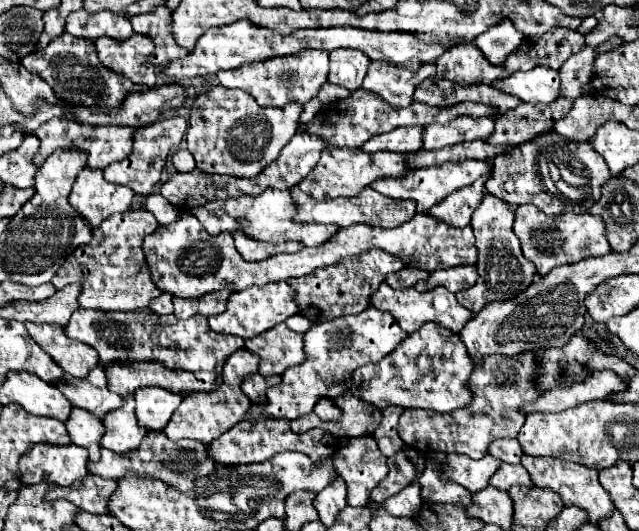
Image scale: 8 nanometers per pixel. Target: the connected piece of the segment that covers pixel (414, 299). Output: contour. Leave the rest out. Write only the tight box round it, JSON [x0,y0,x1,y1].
[368,283,472,333]

